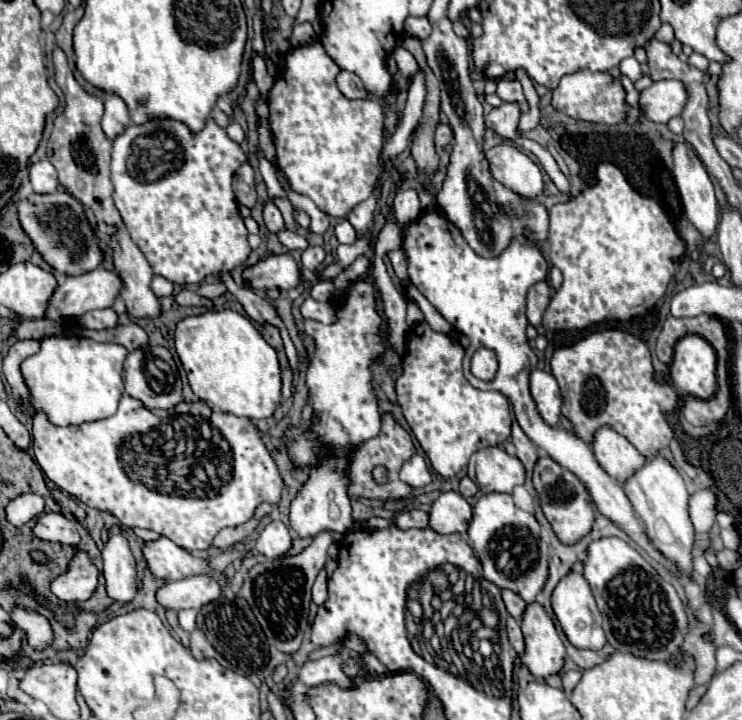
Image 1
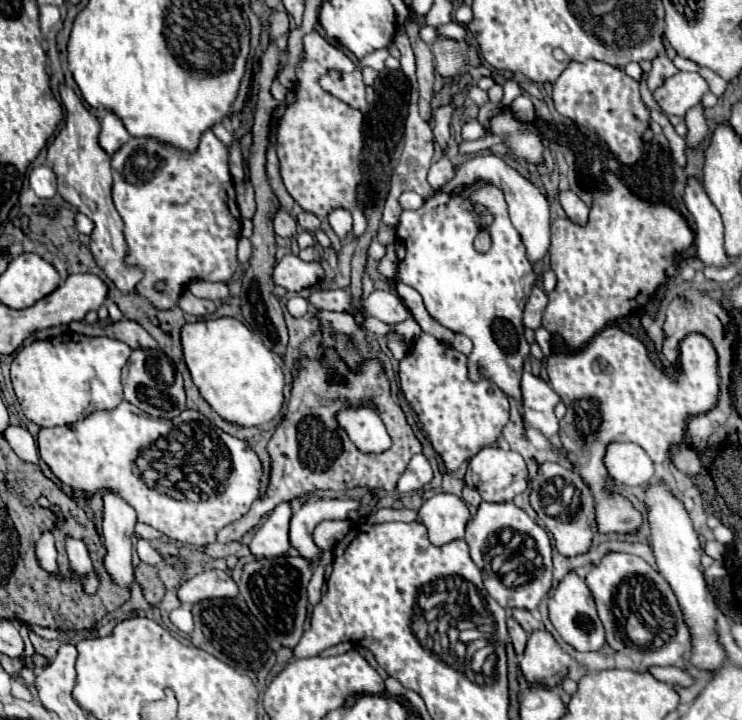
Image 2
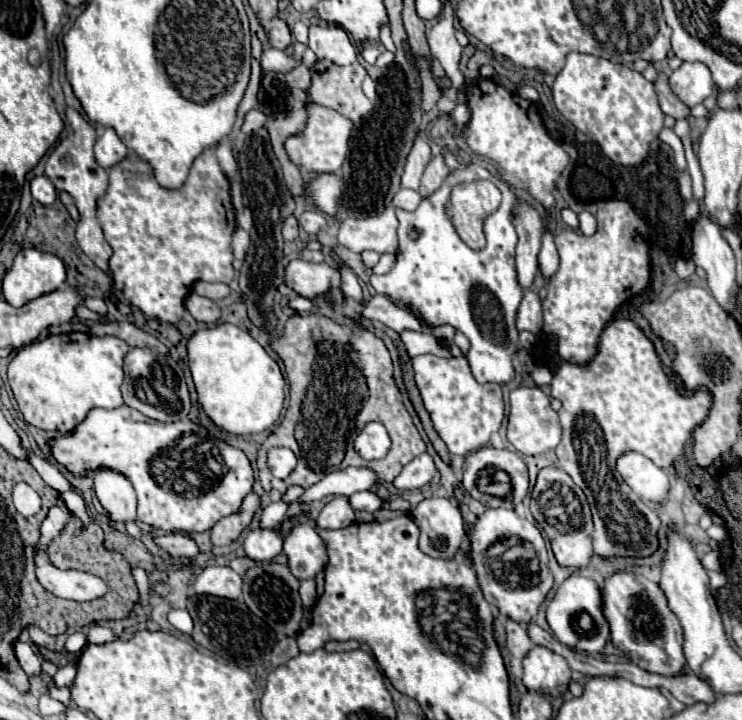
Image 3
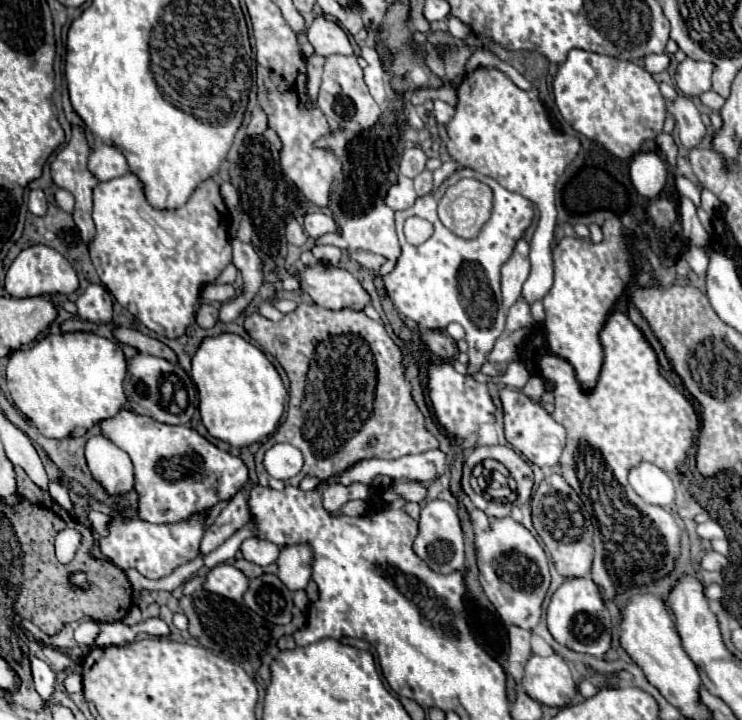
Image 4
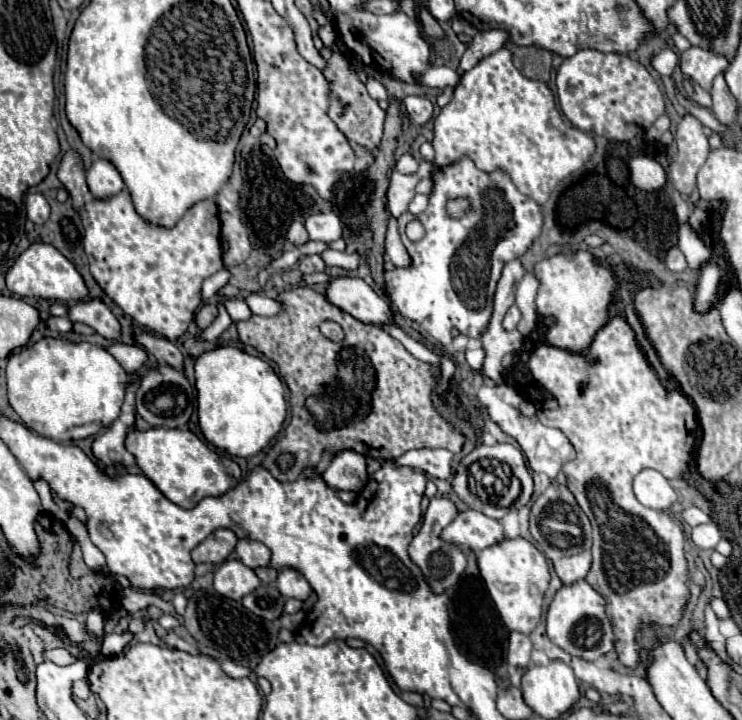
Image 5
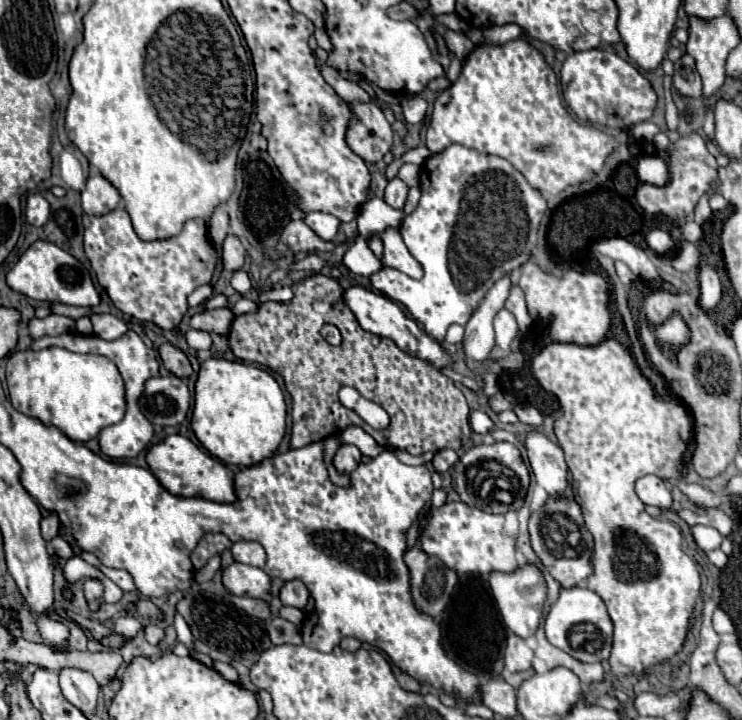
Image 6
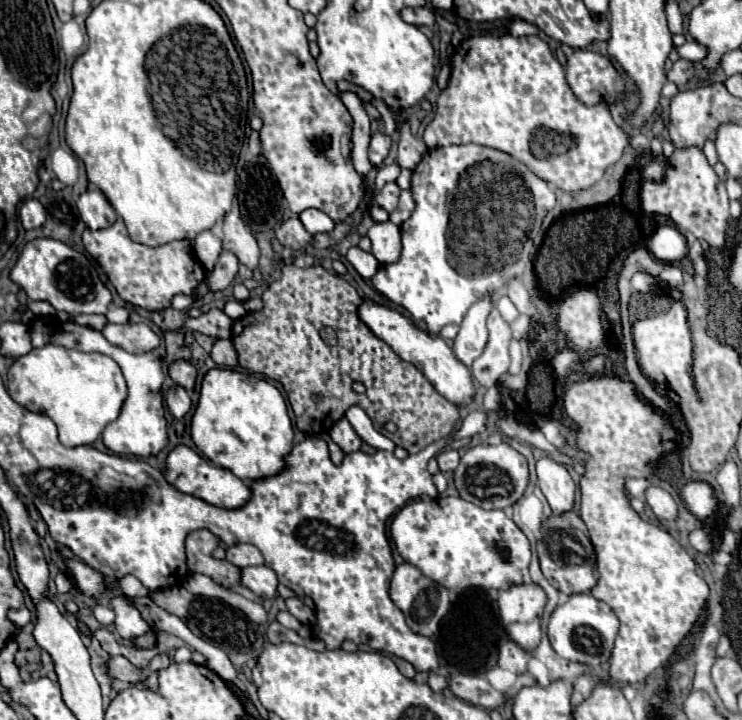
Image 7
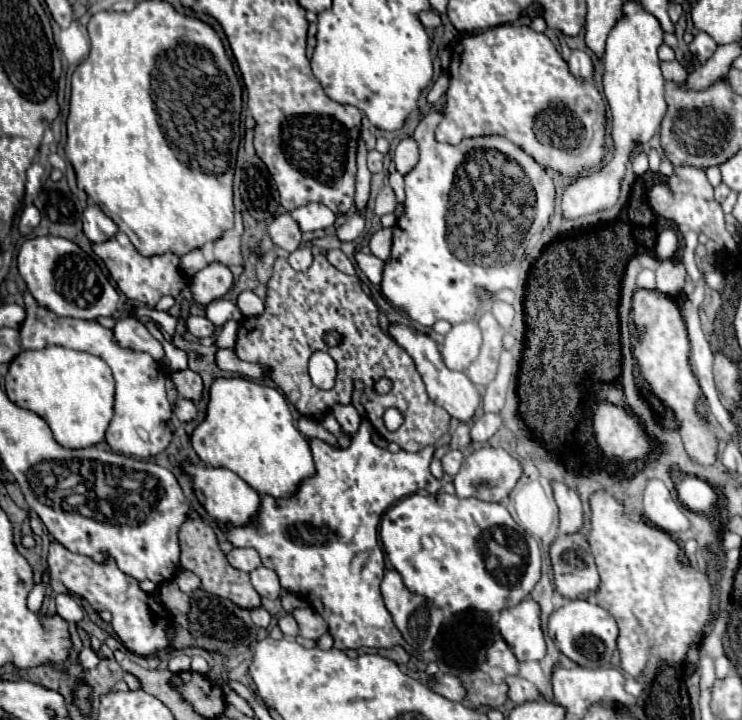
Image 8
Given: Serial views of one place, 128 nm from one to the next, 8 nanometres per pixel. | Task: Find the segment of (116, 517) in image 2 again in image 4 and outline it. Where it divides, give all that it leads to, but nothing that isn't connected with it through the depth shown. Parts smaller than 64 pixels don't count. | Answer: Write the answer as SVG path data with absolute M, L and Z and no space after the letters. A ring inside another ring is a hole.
M92 436L86 442L86 460L92 476L106 488L108 494L132 490L132 460L112 440L104 436Z

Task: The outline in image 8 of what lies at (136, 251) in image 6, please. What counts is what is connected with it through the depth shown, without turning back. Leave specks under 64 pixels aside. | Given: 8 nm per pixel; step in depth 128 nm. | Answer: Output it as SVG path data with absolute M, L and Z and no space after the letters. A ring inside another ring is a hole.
M118 232L118 236L114 236L114 240L108 240L106 244L94 244L92 248L104 260L104 264L110 270L110 276L114 278L118 288L126 294L126 298L130 298L134 302L142 302L148 308L154 308L162 296L176 298L182 292L182 288L186 286L186 278L178 270L178 256L174 256L172 252L162 254L162 256L144 258L136 252L136 248L128 240L128 236L122 232Z

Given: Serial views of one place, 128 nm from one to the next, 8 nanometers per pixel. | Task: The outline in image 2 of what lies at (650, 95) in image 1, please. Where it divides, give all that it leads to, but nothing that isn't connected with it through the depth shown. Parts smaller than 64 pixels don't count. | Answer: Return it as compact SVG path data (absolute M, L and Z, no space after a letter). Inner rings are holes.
M676 72L658 92L654 92L654 98L666 114L684 116L690 108L700 104L700 98L706 92L708 84L698 72Z

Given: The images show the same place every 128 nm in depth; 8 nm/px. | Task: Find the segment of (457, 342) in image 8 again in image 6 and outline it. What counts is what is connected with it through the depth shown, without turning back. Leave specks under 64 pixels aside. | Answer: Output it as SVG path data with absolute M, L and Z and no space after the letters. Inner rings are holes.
M504 276L502 280L498 280L488 294L480 300L478 308L474 310L474 314L470 316L468 324L466 324L466 346L462 340L462 350L466 354L466 358L484 362L486 356L490 354L490 348L494 348L494 328L492 328L492 320L496 316L496 312L500 308L504 308L506 296L510 294L510 278Z

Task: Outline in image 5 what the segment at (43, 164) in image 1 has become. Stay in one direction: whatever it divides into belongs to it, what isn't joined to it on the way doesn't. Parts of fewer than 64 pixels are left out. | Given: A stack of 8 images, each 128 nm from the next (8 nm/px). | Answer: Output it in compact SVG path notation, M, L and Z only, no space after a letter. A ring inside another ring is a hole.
M38 192L28 194L26 196L26 214L28 214L28 220L32 220L34 224L44 224L50 216L50 204Z

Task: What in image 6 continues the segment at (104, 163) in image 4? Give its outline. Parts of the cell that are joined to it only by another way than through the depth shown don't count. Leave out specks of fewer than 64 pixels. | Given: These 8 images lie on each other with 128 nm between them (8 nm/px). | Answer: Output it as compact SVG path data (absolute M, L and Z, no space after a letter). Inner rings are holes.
M92 174L82 190L82 210L90 216L102 216L112 212L118 204L118 190L102 174Z

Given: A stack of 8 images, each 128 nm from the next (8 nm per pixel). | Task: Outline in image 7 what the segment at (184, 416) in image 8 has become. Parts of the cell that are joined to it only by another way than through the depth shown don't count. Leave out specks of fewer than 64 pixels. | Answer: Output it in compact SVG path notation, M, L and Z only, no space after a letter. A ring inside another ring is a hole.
M176 386L176 388L168 390L166 404L168 404L168 410L174 418L184 418L188 414L188 410L192 408L192 400L182 386Z

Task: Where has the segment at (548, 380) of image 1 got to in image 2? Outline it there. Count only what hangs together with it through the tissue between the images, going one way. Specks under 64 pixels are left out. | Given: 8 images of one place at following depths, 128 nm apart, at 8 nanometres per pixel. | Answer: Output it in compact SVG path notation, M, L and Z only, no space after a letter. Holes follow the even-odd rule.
M524 370L520 380L522 390L522 424L524 430L534 428L546 438L552 438L558 432L558 418L554 416L554 406L560 402L558 394L542 378L534 376L530 370Z

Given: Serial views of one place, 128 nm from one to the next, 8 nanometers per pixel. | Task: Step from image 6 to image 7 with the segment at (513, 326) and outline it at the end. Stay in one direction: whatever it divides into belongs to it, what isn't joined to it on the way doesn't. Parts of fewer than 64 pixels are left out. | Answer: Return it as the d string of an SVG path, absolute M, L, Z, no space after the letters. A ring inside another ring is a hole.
M494 308L488 316L488 344L480 354L480 358L476 358L470 368L476 382L482 384L484 388L494 386L498 378L506 374L508 362L510 362L510 356L508 356L510 338L512 338L510 326L502 320L498 310Z

